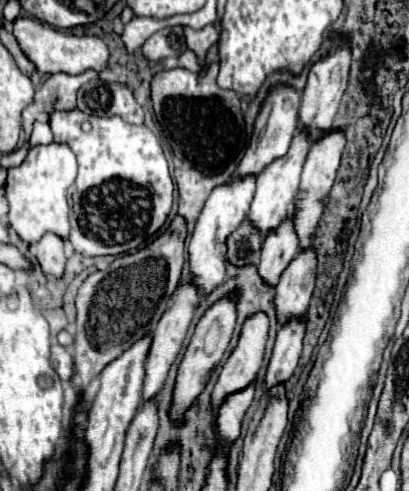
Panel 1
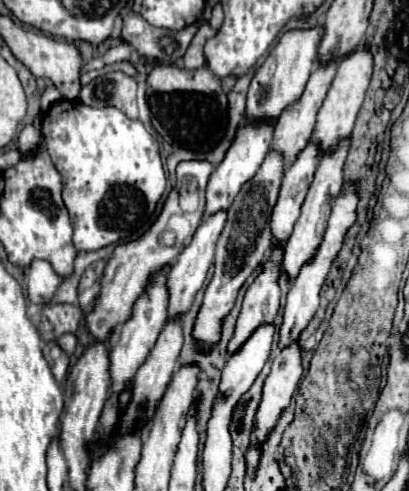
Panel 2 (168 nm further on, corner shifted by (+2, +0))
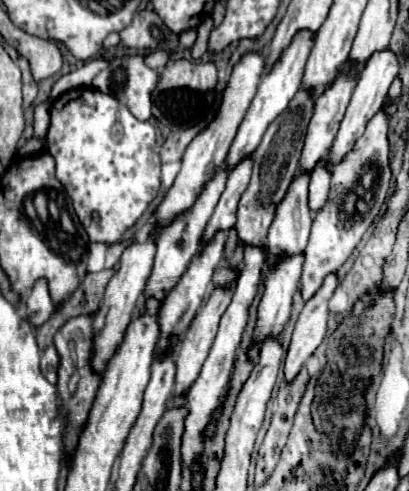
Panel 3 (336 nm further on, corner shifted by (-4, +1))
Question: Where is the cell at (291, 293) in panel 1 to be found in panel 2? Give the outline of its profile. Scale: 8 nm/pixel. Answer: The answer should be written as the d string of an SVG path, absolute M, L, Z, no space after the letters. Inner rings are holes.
M344 140L336 152L320 158L314 182L302 204L302 214L294 226L294 234L284 244L282 270L288 274L290 282L294 282L294 278L298 276L298 270L302 270L302 266L306 262L310 262L310 258L314 258L314 254L318 252L318 246L322 244L322 234L326 232L326 218L330 218L330 198L334 198L334 194L342 192L342 166L344 166L344 160L348 154L348 144L350 144L350 140Z

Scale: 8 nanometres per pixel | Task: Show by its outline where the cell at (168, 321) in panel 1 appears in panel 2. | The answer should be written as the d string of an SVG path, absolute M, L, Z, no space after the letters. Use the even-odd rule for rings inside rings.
M216 212L208 218L204 218L200 222L190 246L186 246L182 250L176 264L170 268L170 272L168 272L168 320L170 318L180 318L190 310L190 306L194 302L194 296L202 288L202 284L206 280L206 272L208 272L210 264L214 262L216 240L218 240L218 236L224 228L224 222L226 222L226 212Z

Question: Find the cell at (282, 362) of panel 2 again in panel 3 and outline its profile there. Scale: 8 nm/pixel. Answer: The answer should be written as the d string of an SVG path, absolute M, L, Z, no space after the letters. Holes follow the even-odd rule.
M330 273L324 279L324 285L306 301L296 321L290 349L288 349L286 363L284 363L286 381L292 381L298 375L304 361L308 361L312 353L316 351L316 347L322 343L326 335L326 321L330 317L328 301L334 295L336 287L338 287L338 275Z

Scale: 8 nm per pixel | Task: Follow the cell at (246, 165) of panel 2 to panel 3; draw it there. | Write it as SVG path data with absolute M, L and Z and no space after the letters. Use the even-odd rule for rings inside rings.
M304 29L300 33L296 33L296 37L290 41L290 45L284 49L284 53L278 57L278 61L272 65L272 69L262 77L262 83L258 85L258 91L256 91L256 97L252 101L252 105L248 107L246 111L246 117L236 133L236 139L228 151L228 157L226 157L226 167L232 169L236 167L244 157L252 155L256 151L256 147L260 145L268 125L288 107L290 99L294 97L294 93L300 89L300 81L302 81L302 75L304 75L304 65L308 61L308 53L312 51L312 45L314 45L314 33Z

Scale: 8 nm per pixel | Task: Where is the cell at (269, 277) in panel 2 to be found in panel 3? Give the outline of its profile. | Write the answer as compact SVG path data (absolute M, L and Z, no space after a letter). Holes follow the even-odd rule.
M298 173L284 195L284 201L276 205L276 217L268 229L268 261L276 261L282 253L296 255L306 249L312 213L308 209L308 173Z

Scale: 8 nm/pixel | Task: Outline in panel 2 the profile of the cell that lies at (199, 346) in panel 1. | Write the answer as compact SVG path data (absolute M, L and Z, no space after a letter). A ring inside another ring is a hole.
M268 152L258 174L248 184L244 184L242 192L236 196L234 204L228 210L226 226L216 244L214 278L204 292L204 302L202 302L202 308L198 312L198 318L192 330L192 338L196 340L198 350L206 350L206 346L214 346L214 342L218 342L222 334L222 322L226 314L230 314L230 310L234 308L238 290L242 288L246 278L252 274L252 270L264 262L266 250L272 246L270 214L278 198L282 176L284 176L284 164L282 164L280 154Z

